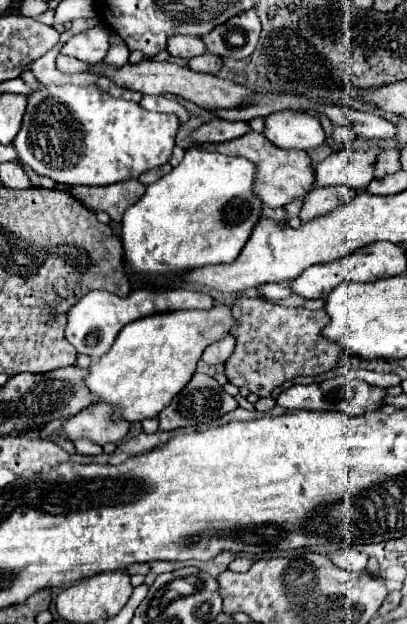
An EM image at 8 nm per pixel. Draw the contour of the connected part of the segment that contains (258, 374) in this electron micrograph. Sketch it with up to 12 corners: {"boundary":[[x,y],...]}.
{"boundary":[[238,297],[226,377],[258,397],[344,357],[328,313]]}

